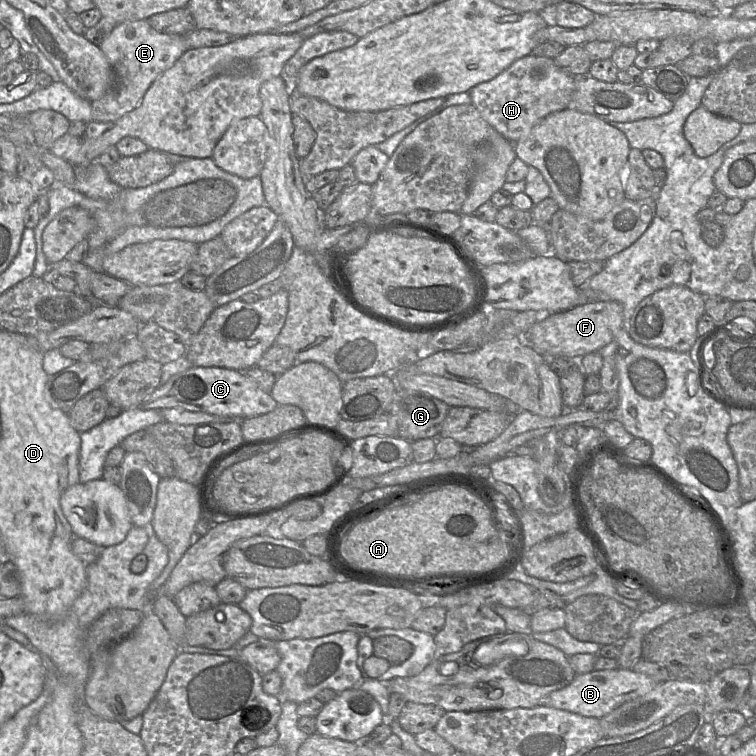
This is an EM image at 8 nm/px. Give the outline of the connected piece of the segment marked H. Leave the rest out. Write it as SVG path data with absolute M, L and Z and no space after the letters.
M529 54L493 79L471 88L469 94L481 116L515 144L546 116L570 107L575 90L576 77L561 70L554 59Z

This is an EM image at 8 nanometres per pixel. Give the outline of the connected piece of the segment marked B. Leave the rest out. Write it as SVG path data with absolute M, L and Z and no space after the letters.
M628 669L593 670L589 673L577 674L566 687L553 691L546 696L541 705L600 719L623 703L647 694L656 685L657 682L648 675Z

